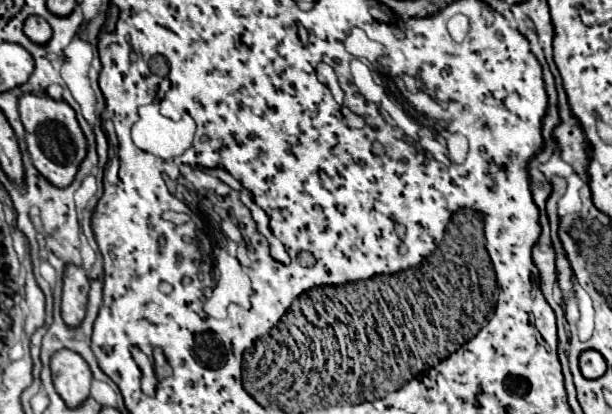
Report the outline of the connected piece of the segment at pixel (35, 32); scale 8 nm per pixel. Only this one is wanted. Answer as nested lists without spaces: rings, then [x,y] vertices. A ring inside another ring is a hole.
[[[29,16],[29,18],[25,20],[23,30],[25,30],[25,34],[27,34],[33,42],[37,42],[37,44],[47,42],[47,40],[51,38],[51,32],[53,32],[51,26],[49,26],[49,22],[47,22],[45,18],[41,18],[41,16]]]

